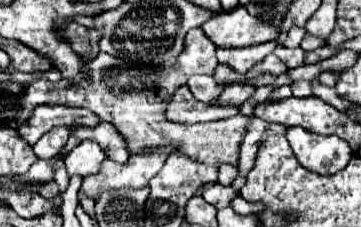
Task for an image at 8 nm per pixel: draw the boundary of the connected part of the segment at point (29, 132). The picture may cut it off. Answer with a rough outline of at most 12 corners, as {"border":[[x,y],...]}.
{"border":[[45,105],[19,135],[35,145],[53,127],[95,127],[89,109]]}

